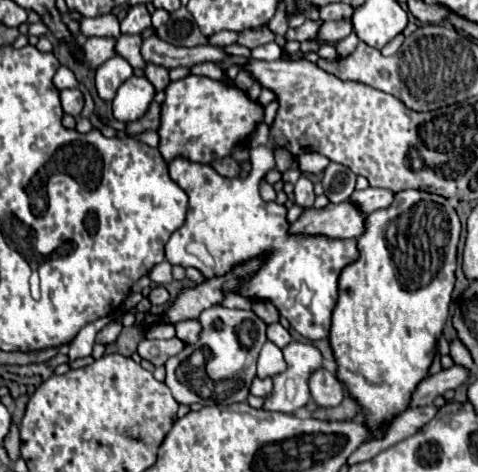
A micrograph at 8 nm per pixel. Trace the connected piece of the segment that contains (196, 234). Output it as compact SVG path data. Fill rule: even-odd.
M261 145L250 148L249 159L252 169L248 177L244 177L244 179L242 177L238 177L238 179L222 177L210 165L194 163L194 161L188 161L184 157L176 157L176 159L170 161L170 177L172 177L172 181L176 181L184 189L184 193L188 195L188 217L186 217L184 225L178 231L174 231L170 241L166 243L166 259L172 265L196 267L198 271L204 273L206 279L222 277L222 275L230 273L234 267L238 267L238 265L242 265L242 263L246 263L246 261L250 261L254 257L260 259L258 271L252 273L248 279L242 279L238 289L236 289L236 293L242 295L242 297L248 297L248 299L264 299L264 301L274 303L276 309L280 311L280 315L284 319L288 319L292 329L298 331L302 337L306 337L310 341L326 339L328 333L330 333L332 311L334 311L336 301L338 301L338 277L340 277L342 269L348 267L352 261L356 261L356 257L360 255L356 239L332 239L332 237L324 237L324 235L292 235L290 233L290 223L286 219L286 207L278 205L276 201L266 203L260 197L260 191L258 191L260 179L270 169L274 169L274 155L272 155L270 147ZM192 241L198 241L198 243L206 245L206 249L210 251L210 255L216 261L214 269L204 267L204 263L200 263L198 257L190 255L186 251L186 245L192 243ZM302 283L306 283L306 287L312 289L312 297L314 299L312 299L310 307L306 307L306 305L296 301L296 295L298 295L298 289L300 289Z

